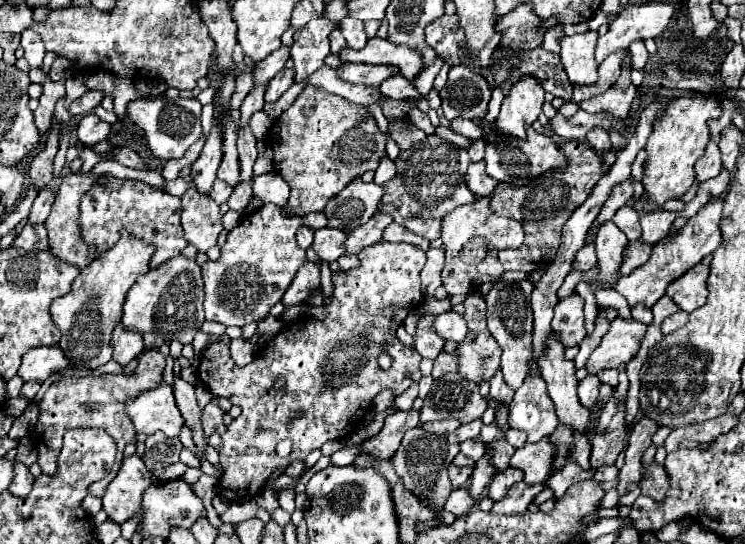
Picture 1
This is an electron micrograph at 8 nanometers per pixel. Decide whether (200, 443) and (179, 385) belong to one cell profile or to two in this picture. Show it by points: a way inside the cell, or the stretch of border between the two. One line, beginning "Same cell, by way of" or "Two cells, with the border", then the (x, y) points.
Same cell, by way of (188, 414)

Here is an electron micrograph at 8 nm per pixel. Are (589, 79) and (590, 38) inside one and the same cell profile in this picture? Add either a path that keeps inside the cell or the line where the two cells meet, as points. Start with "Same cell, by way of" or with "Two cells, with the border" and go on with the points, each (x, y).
Same cell, by way of (588, 59)

